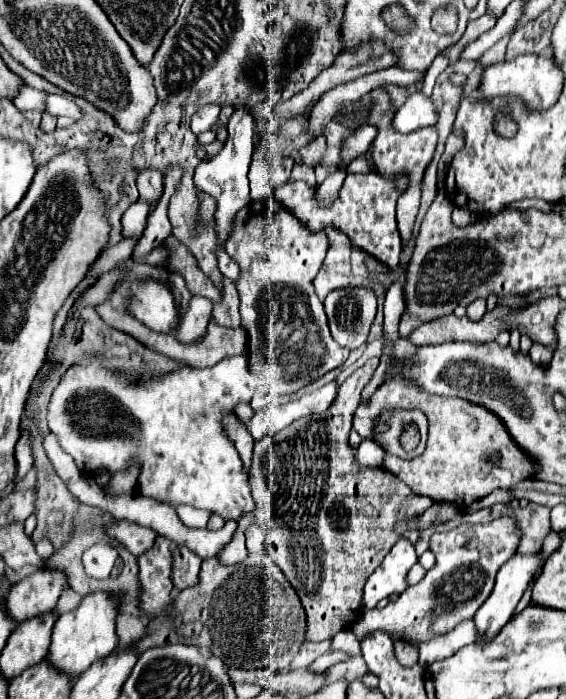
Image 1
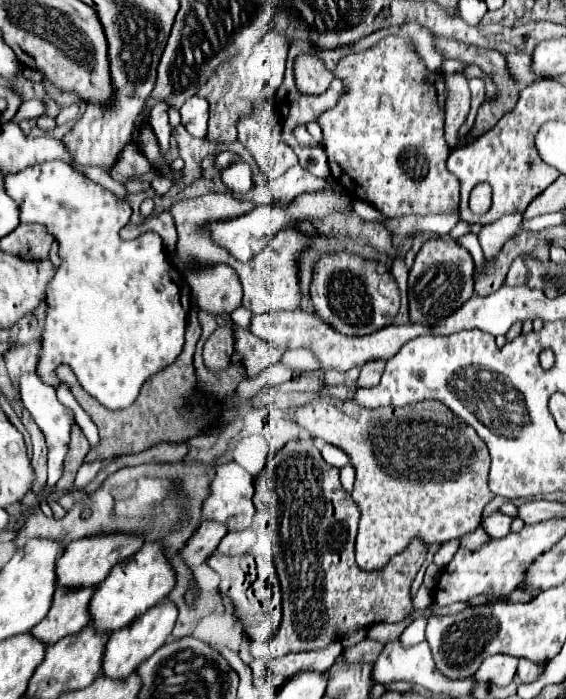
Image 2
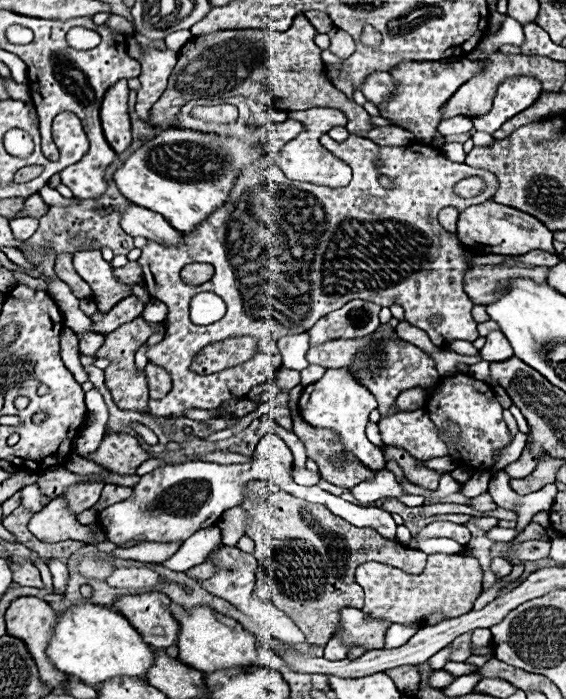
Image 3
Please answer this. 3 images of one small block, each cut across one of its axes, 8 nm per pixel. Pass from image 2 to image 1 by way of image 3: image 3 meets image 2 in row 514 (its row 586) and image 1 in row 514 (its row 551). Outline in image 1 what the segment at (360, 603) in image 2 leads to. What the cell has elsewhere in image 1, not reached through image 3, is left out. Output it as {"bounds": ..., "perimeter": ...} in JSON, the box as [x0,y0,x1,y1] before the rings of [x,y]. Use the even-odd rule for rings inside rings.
{"bounds":[250,358,434,642],"perimeter":[[[370,358],[362,368],[346,378],[338,388],[338,398],[322,414],[310,414],[296,422],[292,428],[282,430],[278,436],[262,438],[254,444],[254,458],[250,470],[250,486],[254,498],[256,524],[266,530],[266,552],[280,566],[284,576],[298,590],[308,614],[308,640],[320,642],[332,638],[338,630],[350,628],[360,614],[360,594],[368,576],[382,564],[384,556],[400,538],[394,534],[394,524],[404,518],[420,516],[434,504],[430,496],[418,496],[400,478],[386,468],[360,466],[356,448],[350,446],[348,434],[352,416],[360,404],[360,392],[368,384],[380,358]]]}

